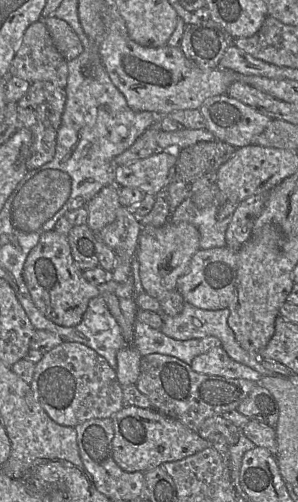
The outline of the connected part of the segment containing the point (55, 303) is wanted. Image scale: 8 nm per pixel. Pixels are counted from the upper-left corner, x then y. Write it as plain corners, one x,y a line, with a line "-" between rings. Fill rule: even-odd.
50,230
41,235
38,244
29,252
23,267
23,279
34,305
47,319
62,327
74,327
81,322
90,300
100,295
99,288
90,284
82,272
74,262
67,235

